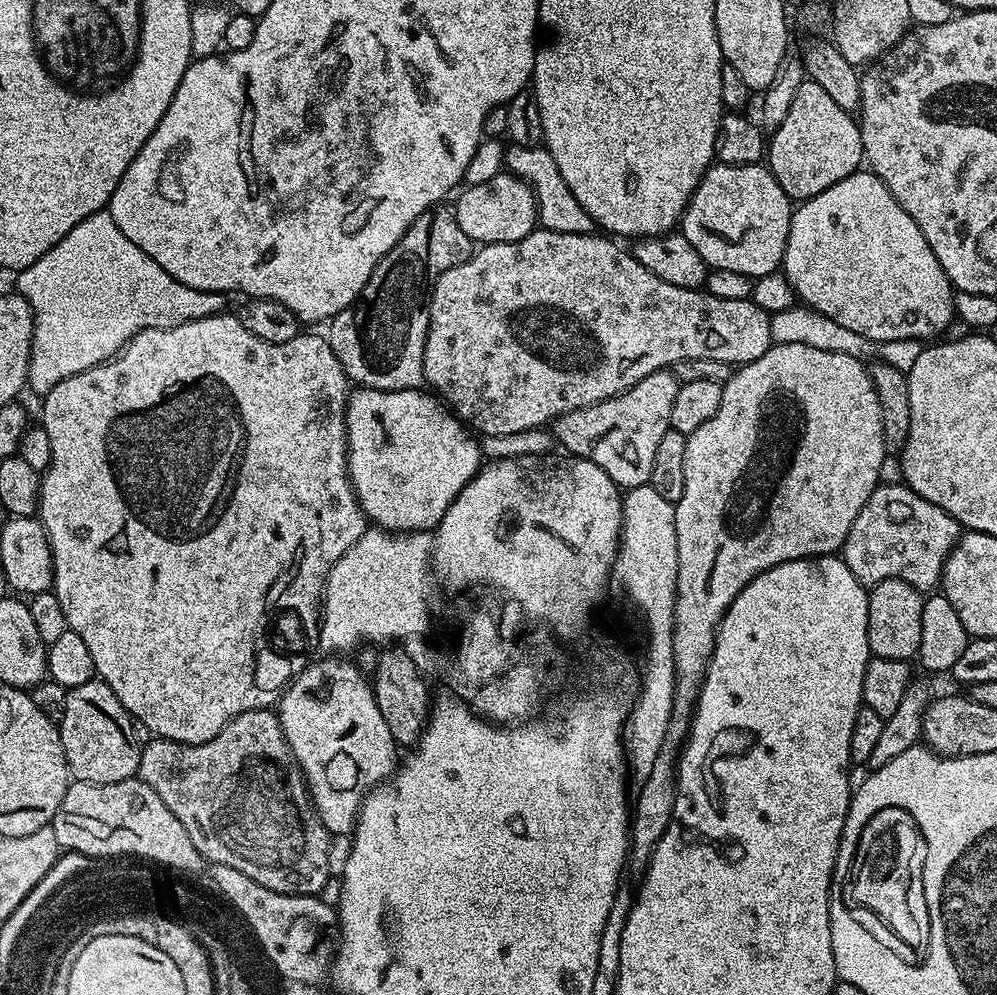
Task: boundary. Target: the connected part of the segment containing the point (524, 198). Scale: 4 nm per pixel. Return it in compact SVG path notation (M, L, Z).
M501 170L490 181L464 190L454 203L456 221L477 245L518 242L537 227L536 196L527 180Z

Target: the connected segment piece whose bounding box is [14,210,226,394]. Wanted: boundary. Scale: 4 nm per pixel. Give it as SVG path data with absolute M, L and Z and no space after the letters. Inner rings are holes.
M107 210L90 214L90 218L78 222L78 226L74 226L74 230L70 230L70 234L66 234L54 247L46 250L46 254L42 254L42 258L38 258L38 262L19 269L17 276L20 277L17 278L16 284L14 284L15 291L26 298L26 302L32 311L32 353L30 354L30 366L28 367L27 387L29 389L33 388L37 394L54 390L54 386L58 386L58 382L82 374L82 370L90 370L99 364L107 364L129 340L133 340L142 330L147 328L173 328L198 318L218 316L225 311L225 293L194 290L190 286L182 286L182 282L170 278L170 274L166 274L166 270L162 270L162 266L158 266L158 262L154 262L154 258L150 258L150 254L146 254L146 250L134 246L134 242L130 242L130 238L126 238L126 234L122 234L122 230L118 230L118 222L114 222L112 213Z

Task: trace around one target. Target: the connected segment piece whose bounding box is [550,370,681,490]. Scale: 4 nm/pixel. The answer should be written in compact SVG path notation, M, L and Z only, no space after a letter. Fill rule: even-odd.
M671 371L656 372L653 376L642 378L642 382L614 398L606 398L597 404L562 414L552 421L550 431L556 435L565 453L594 462L594 466L602 466L602 470L606 470L606 474L610 474L610 478L622 490L637 488L651 481L654 454L658 450L658 442L662 442L662 434L671 429L670 410L674 410L674 398L680 385L681 381Z

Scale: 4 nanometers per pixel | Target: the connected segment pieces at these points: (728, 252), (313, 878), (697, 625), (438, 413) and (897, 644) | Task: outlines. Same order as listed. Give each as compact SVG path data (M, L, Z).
M716 162L702 178L696 193L688 199L688 207L682 217L682 231L690 246L702 254L709 269L738 270L738 274L755 278L775 272L783 265L793 211L792 197L785 194L782 186L778 186L763 163L734 166Z
M271 707L238 714L210 742L183 744L159 738L149 741L140 750L139 779L144 780L146 786L166 802L166 810L186 826L190 842L194 842L205 861L230 866L278 894L323 893L328 884L328 855L333 841L313 807L308 783L286 742L279 715Z
M773 344L772 347L766 350L766 354L762 354L762 358L758 358L754 362L749 364L739 365L733 371L733 374L729 380L723 381L722 387L724 393L722 394L722 402L718 406L717 413L714 414L714 418L710 418L710 422L702 422L702 426L698 426L698 430L687 433L688 441L684 447L684 457L682 458L682 470L686 474L686 486L682 486L682 498L678 498L676 503L676 513L674 514L674 534L678 534L678 578L676 579L676 621L674 622L674 630L672 631L672 645L674 646L674 666L676 667L676 689L672 695L672 721L670 726L666 730L666 738L664 739L664 745L662 750L658 754L658 758L654 762L654 770L643 781L644 789L640 792L640 797L635 797L634 800L634 815L630 820L630 868L636 871L636 874L643 873L644 869L648 867L648 860L652 856L652 850L655 848L657 842L662 838L662 834L666 830L666 826L670 822L672 817L672 811L674 810L674 798L676 797L676 774L678 771L678 752L677 749L683 745L684 741L688 739L688 729L690 727L690 721L692 713L696 706L696 699L700 696L700 683L704 681L704 671L708 669L708 663L712 657L712 651L716 645L716 631L720 628L722 618L726 614L726 610L734 602L734 598L738 598L740 591L751 582L754 578L758 578L758 574L762 574L766 570L770 570L774 566L778 566L782 562L794 562L795 560L804 560L808 556L830 556L839 553L844 547L846 542L846 534L850 534L850 526L854 526L854 520L858 518L858 514L862 510L862 506L866 506L866 502L870 498L870 494L874 494L876 485L881 483L879 478L879 471L882 467L882 460L886 455L886 449L884 447L884 419L882 418L882 406L878 402L878 394L874 390L874 382L872 381L872 373L866 367L864 368L865 361L858 356L851 356L850 354L834 354L830 350L817 350L815 346L802 346L801 344Z
M357 387L348 398L348 476L352 479L352 486L356 490L356 499L360 502L360 509L364 515L377 528L383 528L385 532L427 532L431 533L442 522L442 514L450 510L450 502L458 498L462 486L470 482L476 476L476 472L482 466L480 460L481 441L470 431L465 424L443 400L437 398L431 391L411 388L410 390L398 390L387 392L377 388Z
M898 578L871 585L868 593L868 650L878 658L911 661L922 642L922 606L925 597Z

